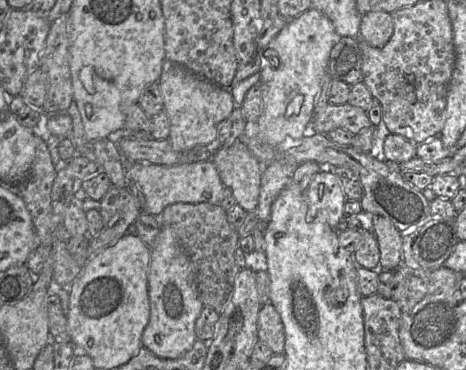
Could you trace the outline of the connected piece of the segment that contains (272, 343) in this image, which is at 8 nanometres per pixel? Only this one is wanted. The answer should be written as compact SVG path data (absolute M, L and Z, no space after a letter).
M271 303L262 305L258 314L258 339L274 354L283 354L285 331L280 314Z

